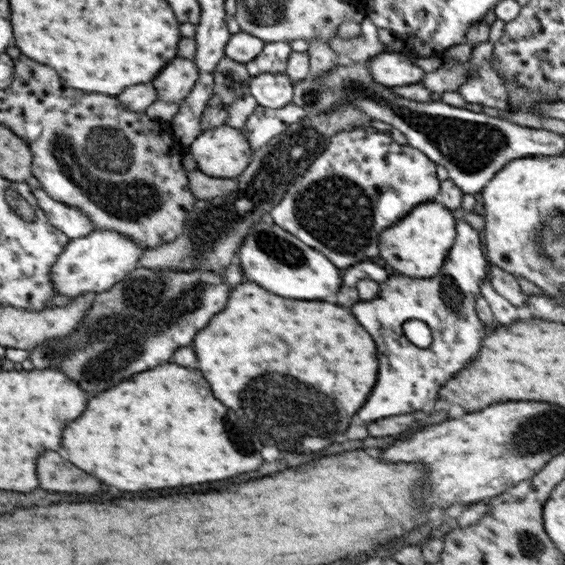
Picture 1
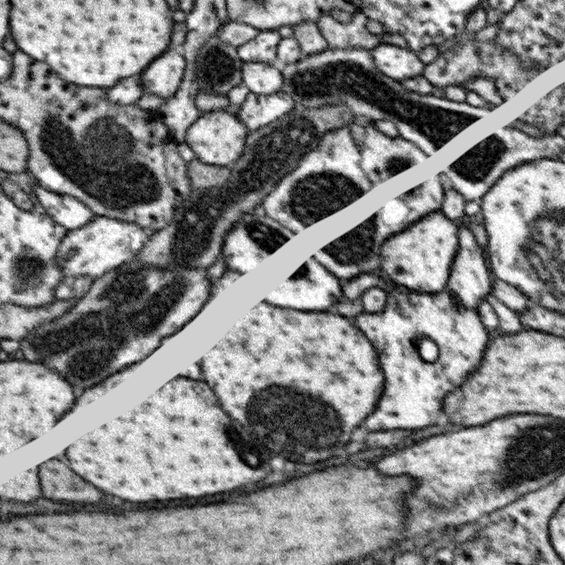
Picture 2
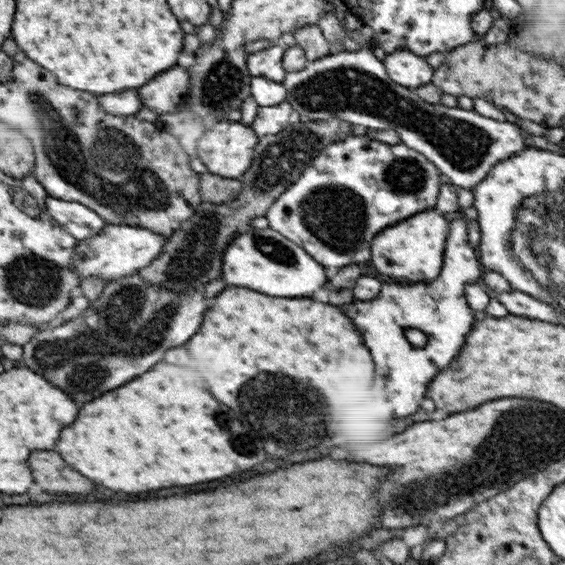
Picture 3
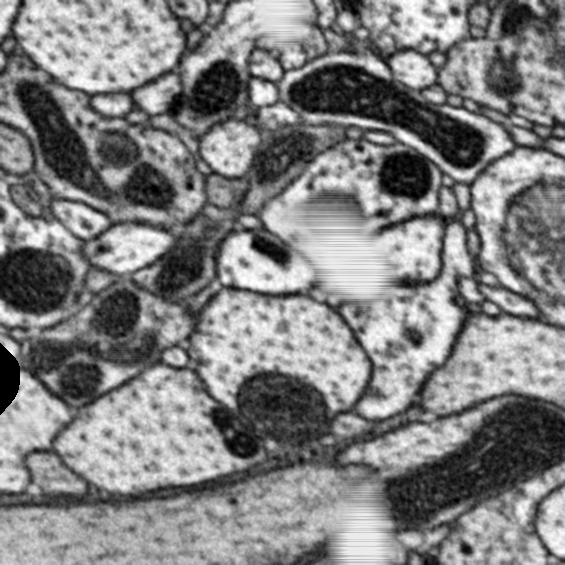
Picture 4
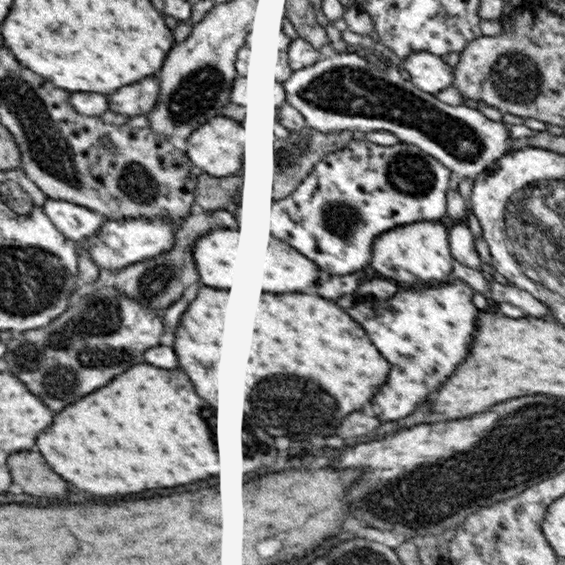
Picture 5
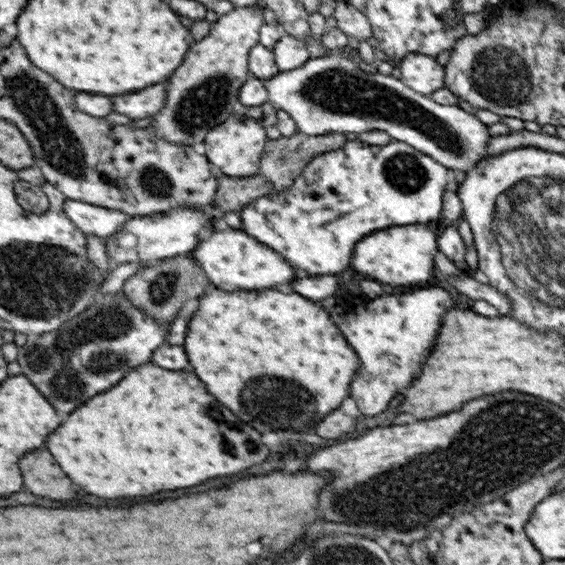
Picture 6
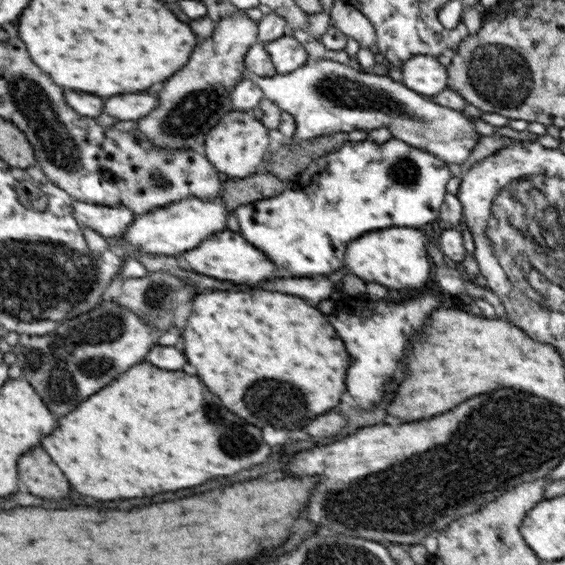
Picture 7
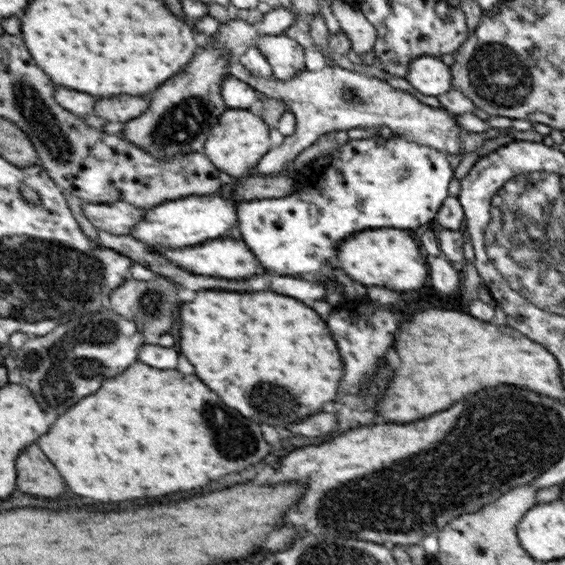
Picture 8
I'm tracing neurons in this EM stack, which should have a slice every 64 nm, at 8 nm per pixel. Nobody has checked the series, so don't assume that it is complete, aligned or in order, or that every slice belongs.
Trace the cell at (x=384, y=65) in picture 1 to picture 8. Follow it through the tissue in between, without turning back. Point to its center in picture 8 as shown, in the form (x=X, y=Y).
(x=428, y=76)

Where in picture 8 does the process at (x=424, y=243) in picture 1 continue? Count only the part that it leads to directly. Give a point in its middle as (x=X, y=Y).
(x=388, y=258)

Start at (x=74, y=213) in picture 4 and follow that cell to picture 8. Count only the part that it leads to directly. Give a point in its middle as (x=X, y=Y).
(x=120, y=219)

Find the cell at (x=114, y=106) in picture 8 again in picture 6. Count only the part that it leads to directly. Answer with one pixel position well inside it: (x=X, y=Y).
(x=147, y=103)

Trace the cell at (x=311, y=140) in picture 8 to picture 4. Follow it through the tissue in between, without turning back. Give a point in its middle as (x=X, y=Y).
(x=354, y=89)

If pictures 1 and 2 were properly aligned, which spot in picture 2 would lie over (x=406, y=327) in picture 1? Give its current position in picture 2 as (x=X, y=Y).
(x=414, y=340)

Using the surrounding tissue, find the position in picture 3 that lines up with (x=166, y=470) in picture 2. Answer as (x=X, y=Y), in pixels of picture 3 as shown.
(x=159, y=458)

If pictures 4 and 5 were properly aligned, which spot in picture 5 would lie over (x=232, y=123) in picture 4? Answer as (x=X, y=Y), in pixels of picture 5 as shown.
(x=217, y=122)

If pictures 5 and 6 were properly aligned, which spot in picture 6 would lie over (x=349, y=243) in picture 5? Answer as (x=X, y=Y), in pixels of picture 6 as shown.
(x=340, y=243)

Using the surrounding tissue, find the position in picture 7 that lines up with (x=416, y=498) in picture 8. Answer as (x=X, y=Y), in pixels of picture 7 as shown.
(x=416, y=498)

